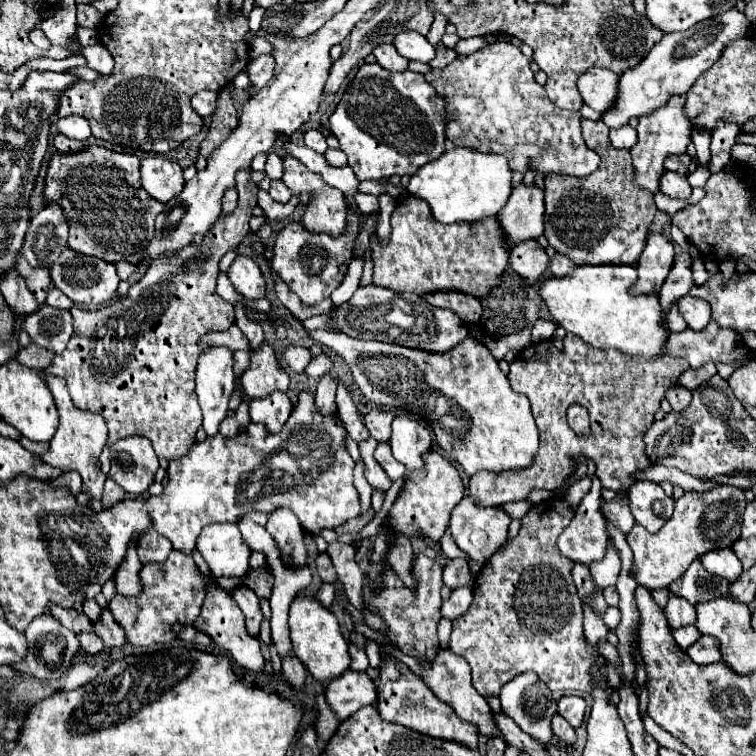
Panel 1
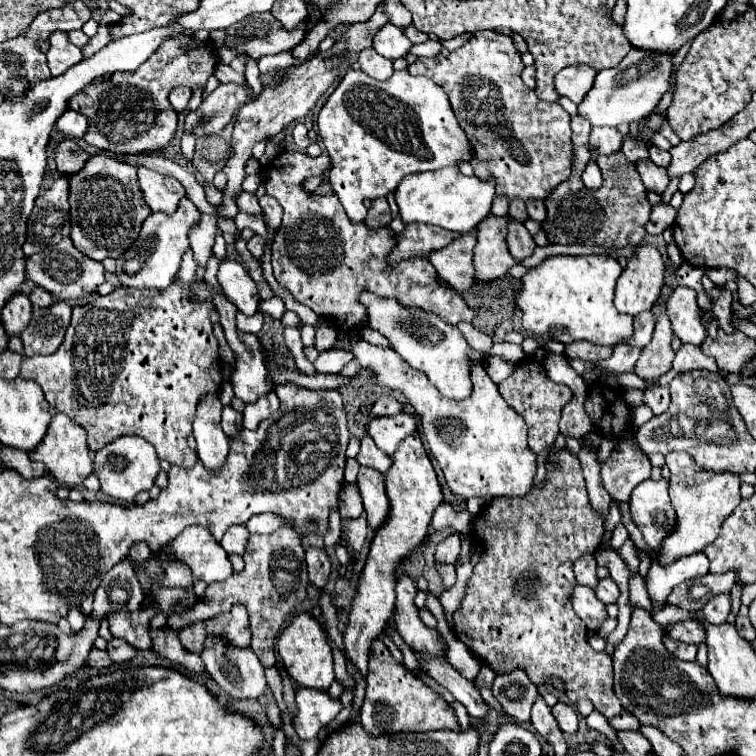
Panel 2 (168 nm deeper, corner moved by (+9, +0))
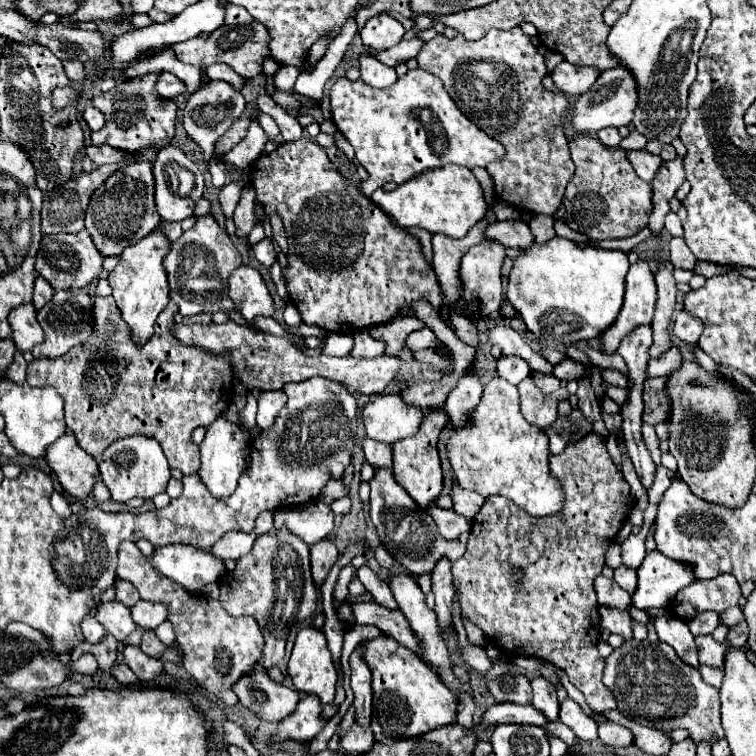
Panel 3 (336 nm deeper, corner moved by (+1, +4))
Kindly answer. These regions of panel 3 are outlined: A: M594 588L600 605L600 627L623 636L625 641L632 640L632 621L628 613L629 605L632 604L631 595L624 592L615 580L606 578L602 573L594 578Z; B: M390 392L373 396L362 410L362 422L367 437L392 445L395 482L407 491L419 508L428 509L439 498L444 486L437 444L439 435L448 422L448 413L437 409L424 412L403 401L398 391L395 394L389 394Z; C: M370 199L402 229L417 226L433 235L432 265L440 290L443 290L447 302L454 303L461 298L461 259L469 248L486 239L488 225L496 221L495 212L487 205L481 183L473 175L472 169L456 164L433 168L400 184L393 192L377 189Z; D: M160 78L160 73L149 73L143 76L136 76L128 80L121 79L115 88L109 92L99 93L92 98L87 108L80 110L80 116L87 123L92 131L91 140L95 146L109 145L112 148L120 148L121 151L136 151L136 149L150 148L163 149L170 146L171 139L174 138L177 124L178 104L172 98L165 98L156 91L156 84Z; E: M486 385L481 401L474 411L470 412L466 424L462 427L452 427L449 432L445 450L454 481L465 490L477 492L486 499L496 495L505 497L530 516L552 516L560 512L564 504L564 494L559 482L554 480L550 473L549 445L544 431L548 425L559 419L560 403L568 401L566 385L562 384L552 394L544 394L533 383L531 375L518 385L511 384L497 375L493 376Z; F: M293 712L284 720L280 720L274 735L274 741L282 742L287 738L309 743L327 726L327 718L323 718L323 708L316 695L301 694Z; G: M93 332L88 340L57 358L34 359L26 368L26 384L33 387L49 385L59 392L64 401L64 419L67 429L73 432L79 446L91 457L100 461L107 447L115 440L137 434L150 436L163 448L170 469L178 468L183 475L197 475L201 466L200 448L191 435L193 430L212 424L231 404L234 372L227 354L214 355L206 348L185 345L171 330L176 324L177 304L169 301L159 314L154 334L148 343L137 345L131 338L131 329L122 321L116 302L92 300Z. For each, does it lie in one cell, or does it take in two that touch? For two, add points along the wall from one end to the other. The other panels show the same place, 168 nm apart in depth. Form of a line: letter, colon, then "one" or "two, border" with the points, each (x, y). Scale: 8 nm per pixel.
A: two, border (600, 606), (609, 605), (627, 611)
B: two, border (425, 412), (415, 433), (398, 439), (391, 444)
C: two, border (490, 210), (461, 237), (452, 237), (446, 234), (433, 235)
D: two, border (88, 103), (96, 107), (104, 118), (103, 125), (97, 130), (92, 131)
E: two, border (516, 385), (520, 413), (529, 422), (540, 427), (543, 431)
F: one
G: one

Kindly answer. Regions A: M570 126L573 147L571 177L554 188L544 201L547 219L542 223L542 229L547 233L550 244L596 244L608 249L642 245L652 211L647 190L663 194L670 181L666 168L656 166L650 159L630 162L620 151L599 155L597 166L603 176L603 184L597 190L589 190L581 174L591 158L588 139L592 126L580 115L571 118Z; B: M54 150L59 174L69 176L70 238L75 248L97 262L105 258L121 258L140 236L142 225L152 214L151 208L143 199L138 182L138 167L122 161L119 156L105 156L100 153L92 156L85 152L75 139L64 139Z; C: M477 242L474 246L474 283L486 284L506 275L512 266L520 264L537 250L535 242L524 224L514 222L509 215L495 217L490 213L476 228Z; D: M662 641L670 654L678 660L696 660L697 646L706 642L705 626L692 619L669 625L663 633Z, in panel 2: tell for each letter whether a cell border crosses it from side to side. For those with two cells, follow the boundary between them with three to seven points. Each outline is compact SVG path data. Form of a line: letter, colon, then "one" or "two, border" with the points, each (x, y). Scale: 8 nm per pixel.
A: two, border (634, 162), (633, 167), (642, 184), (647, 189)
B: two, border (90, 155), (84, 166), (69, 176)
C: two, border (512, 220), (505, 225), (505, 242), (509, 253), (519, 263)
D: two, border (666, 630), (674, 639), (692, 643), (696, 647)

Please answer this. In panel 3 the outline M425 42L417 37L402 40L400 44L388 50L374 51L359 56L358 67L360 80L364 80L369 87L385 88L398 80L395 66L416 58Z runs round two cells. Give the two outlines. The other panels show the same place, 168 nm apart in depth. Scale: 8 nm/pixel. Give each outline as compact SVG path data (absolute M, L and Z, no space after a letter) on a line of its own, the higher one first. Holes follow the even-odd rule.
M415 37L411 40L402 40L400 44L388 50L374 51L372 53L382 64L395 67L398 64L407 62L409 59L416 58L424 44L426 43L422 39Z
M371 52L359 56L358 67L361 70L360 80L364 80L369 87L385 88L398 80L395 67L382 64Z

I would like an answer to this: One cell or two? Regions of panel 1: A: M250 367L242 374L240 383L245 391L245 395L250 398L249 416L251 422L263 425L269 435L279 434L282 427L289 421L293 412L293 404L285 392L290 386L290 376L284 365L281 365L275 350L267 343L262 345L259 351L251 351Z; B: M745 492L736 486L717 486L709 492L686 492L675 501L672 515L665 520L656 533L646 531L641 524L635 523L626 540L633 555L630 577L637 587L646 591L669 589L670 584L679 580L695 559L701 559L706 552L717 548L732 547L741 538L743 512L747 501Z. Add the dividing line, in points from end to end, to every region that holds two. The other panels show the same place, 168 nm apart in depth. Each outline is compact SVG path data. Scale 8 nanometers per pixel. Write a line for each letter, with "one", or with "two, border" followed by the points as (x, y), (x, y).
A: two, border (284, 393), (275, 390), (262, 397), (250, 399)
B: one

